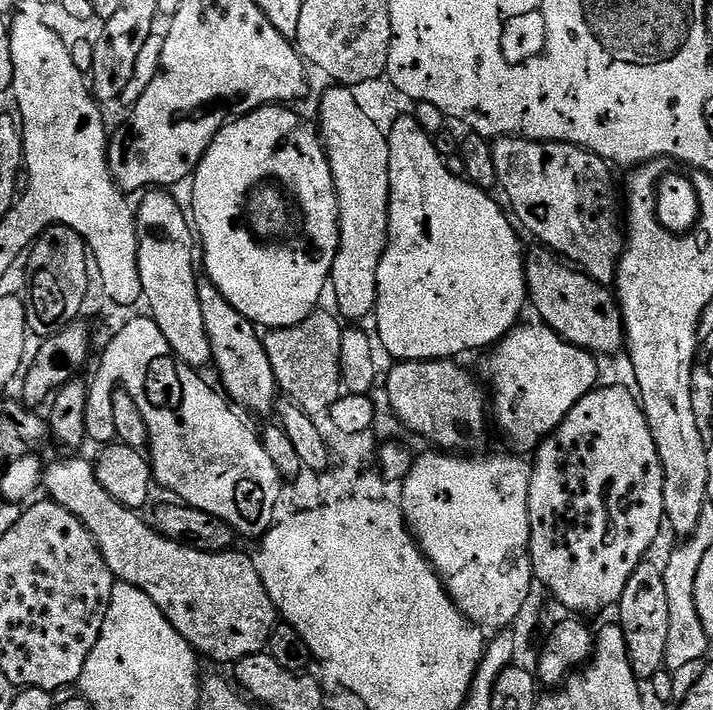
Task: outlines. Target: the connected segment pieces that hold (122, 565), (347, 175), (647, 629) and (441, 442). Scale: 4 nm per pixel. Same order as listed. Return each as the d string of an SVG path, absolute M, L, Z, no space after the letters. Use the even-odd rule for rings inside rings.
M68 454L65 460L56 460L51 465L50 463L45 467L44 478L42 481L43 491L50 497L52 503L62 506L66 510L70 510L70 514L74 514L74 518L78 518L78 522L82 522L88 532L91 533L96 540L96 544L99 547L99 552L103 556L103 560L106 562L112 572L113 577L121 584L129 584L134 586L138 590L142 590L150 599L154 602L154 606L158 606L158 610L162 610L164 617L170 622L170 626L174 626L174 630L187 644L192 645L193 649L201 657L209 656L212 660L217 660L220 664L231 665L233 662L246 658L247 656L259 656L268 647L268 639L272 637L272 630L278 623L278 613L274 602L270 598L270 594L266 594L266 586L262 586L262 578L258 574L256 569L256 561L251 555L243 556L242 553L236 552L237 550L229 550L227 552L203 552L202 550L194 550L193 548L187 548L182 546L178 542L174 542L170 538L166 538L161 532L156 531L155 527L151 523L148 524L140 517L139 511L133 510L120 505L107 493L100 484L96 477L96 466L91 459L83 460L80 454Z
M332 86L321 98L318 131L320 141L324 143L324 153L328 156L340 211L340 245L330 277L330 292L336 295L335 311L345 321L364 320L367 316L369 319L376 310L378 266L382 262L384 247L388 244L388 138L362 114L352 88L348 86Z
M651 560L639 564L626 584L626 590L623 591L616 611L627 646L627 656L630 658L631 669L634 670L636 679L641 682L651 681L654 674L663 669L670 628L670 606L663 569Z
M451 359L405 360L393 363L388 372L388 404L393 414L414 435L429 440L433 449L449 454L459 453L471 436L482 435L484 419L490 416L481 381L456 364Z

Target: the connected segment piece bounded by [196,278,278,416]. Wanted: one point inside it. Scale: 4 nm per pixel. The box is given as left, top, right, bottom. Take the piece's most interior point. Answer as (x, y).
(239, 355)

